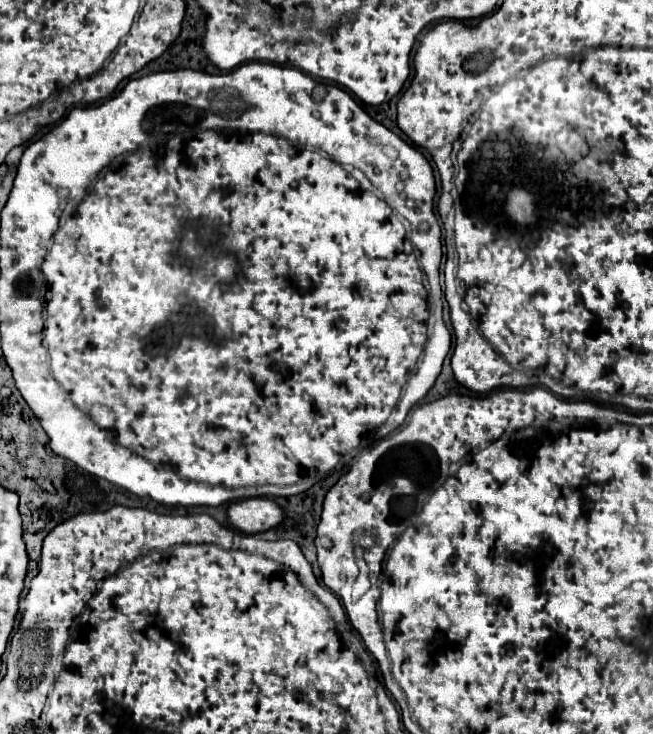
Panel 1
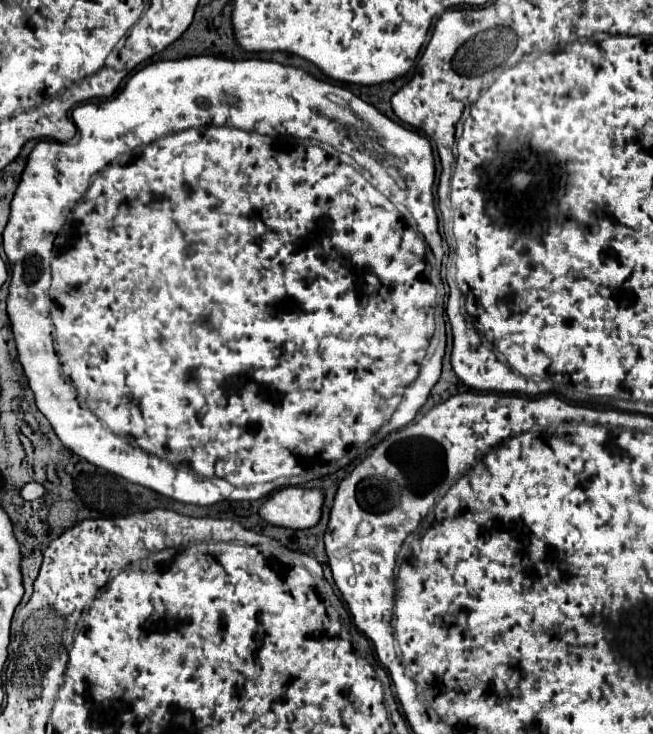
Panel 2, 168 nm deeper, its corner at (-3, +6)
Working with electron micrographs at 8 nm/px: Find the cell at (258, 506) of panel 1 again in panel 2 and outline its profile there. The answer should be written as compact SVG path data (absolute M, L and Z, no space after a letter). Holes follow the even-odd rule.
M284 487L272 493L260 507L260 517L278 527L310 529L318 525L324 505L322 489Z

